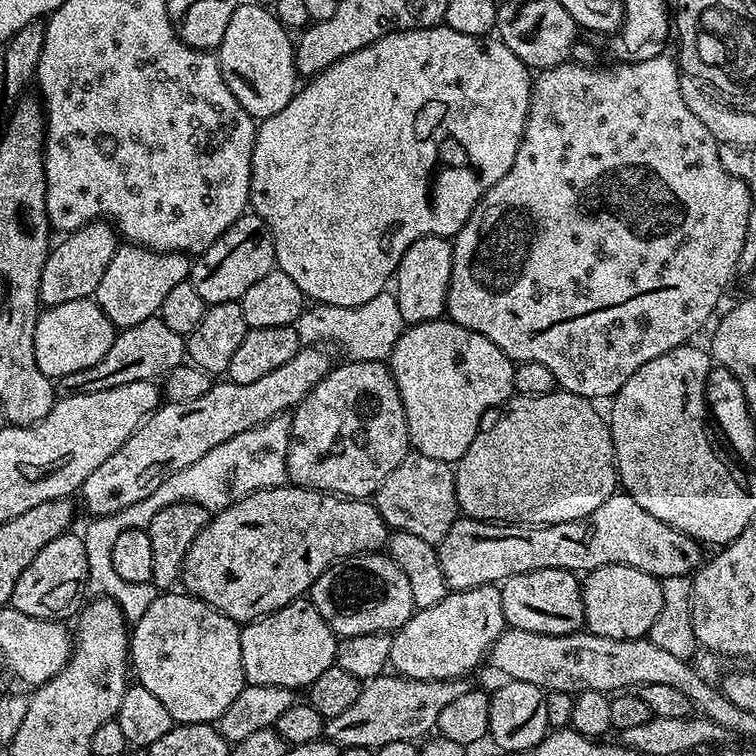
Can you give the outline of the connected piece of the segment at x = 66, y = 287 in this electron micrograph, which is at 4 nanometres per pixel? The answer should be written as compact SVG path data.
M93 222L65 236L68 237L57 248L55 245L49 251L42 266L40 303L44 306L95 297L98 282L102 282L102 274L106 274L106 266L110 266L110 258L114 258L118 247L118 233L108 222Z

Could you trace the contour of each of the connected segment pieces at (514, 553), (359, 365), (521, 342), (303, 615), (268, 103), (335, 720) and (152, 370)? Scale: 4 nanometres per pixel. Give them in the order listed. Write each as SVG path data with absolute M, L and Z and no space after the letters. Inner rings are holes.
M620 490L616 495L606 498L594 514L586 514L586 518L578 518L574 522L561 524L541 524L525 526L523 524L498 524L487 520L470 520L458 518L450 526L446 538L436 549L438 562L442 566L444 581L453 592L464 592L468 588L477 588L483 584L499 585L509 580L514 574L526 574L534 570L570 570L577 574L587 574L607 564L634 566L646 574L657 578L665 576L691 577L702 563L701 545L691 540L686 534L666 526L666 522L658 522L654 514L642 510L638 502L627 492Z
M385 361L343 363L337 363L291 413L288 480L301 488L363 500L375 497L394 466L408 456L408 427L398 386Z
M652 56L649 60L638 61L637 64L612 64L609 68L565 62L553 68L543 69L532 82L532 97L528 107L524 137L518 146L518 154L514 158L510 170L506 170L504 177L477 202L470 218L452 240L452 273L448 283L447 319L452 320L458 326L466 326L466 330L474 330L478 334L490 338L490 342L494 342L494 346L502 349L514 362L522 360L542 362L542 366L546 366L554 374L557 385L563 391L585 396L587 400L593 402L601 402L600 400L604 399L607 401L615 396L618 390L622 390L626 378L630 378L630 374L634 374L634 370L638 370L638 366L646 366L646 362L650 362L650 358L658 358L658 354L666 354L692 338L692 335L711 318L716 303L724 296L724 287L731 282L732 275L738 272L742 246L746 242L746 222L750 222L750 206L754 202L754 196L748 189L751 188L749 181L734 178L734 174L726 174L726 170L722 170L722 162L718 162L718 141L712 137L710 130L706 130L706 126L702 126L702 122L698 122L698 117L688 109L686 102L682 102L682 90L680 89L682 68L673 57L672 60L668 56Z
M308 598L292 600L269 616L247 621L240 629L240 641L248 684L304 690L336 662L338 637Z
M252 8L249 12L238 10L226 26L226 34L218 49L222 78L230 86L230 94L254 118L278 114L292 101L298 91L298 73L294 40L289 29L280 25L271 11Z
M399 674L375 676L361 687L358 699L345 712L325 719L323 739L341 749L366 747L373 750L386 746L386 742L419 741L435 729L438 714L442 714L449 702L473 691L474 684L470 681L468 678L411 680Z
M159 315L151 316L142 322L138 322L138 326L130 326L117 331L110 350L106 350L106 355L102 357L102 362L94 362L94 366L86 366L86 370L74 370L74 374L59 377L58 392L60 396L94 394L98 390L110 390L114 386L126 386L126 382L155 381L157 378L167 376L170 370L174 370L179 364L185 363L185 360L185 337L174 334L174 330L170 330L170 326L166 326L166 322L162 322Z

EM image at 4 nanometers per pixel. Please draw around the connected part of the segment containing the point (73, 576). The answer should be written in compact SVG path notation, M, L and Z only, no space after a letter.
M72 530L63 532L54 538L54 542L46 542L46 546L38 550L38 558L34 558L34 562L22 570L14 586L11 607L22 614L30 614L30 618L61 622L67 621L67 616L81 607L80 591L83 593L88 583L88 567L83 535L76 533L75 536L74 533Z

